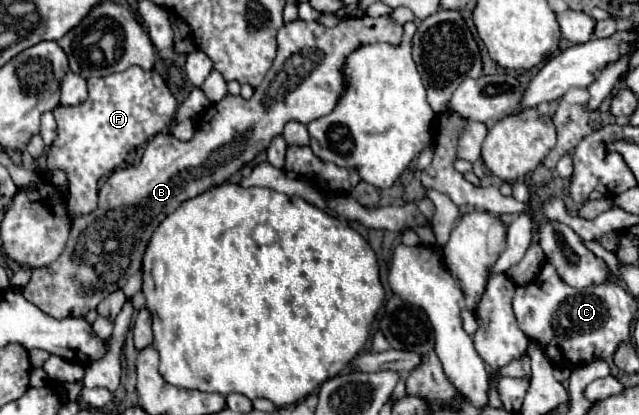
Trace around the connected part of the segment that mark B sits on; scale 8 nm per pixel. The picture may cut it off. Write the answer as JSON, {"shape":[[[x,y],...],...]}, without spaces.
{"shape":[[[388,16],[380,18],[348,18],[340,20],[336,26],[328,28],[320,22],[304,22],[296,20],[290,24],[284,24],[278,32],[278,54],[268,70],[262,84],[254,90],[254,96],[250,100],[244,100],[242,96],[224,96],[220,102],[212,104],[204,112],[202,126],[196,130],[194,138],[190,142],[180,142],[172,134],[158,134],[154,136],[142,156],[142,162],[138,166],[128,166],[114,170],[112,176],[100,186],[98,192],[98,208],[84,216],[72,218],[70,236],[66,242],[64,252],[50,264],[36,268],[30,282],[22,288],[22,294],[28,302],[32,302],[36,308],[40,308],[44,314],[62,320],[62,318],[82,318],[90,310],[94,310],[108,294],[114,290],[120,290],[130,276],[134,276],[142,268],[142,256],[148,248],[148,242],[154,234],[154,230],[160,226],[164,216],[170,216],[182,202],[212,190],[214,186],[220,186],[228,182],[232,174],[236,174],[244,164],[252,162],[260,152],[264,152],[270,142],[282,134],[286,122],[296,120],[300,124],[310,124],[316,118],[322,118],[334,110],[340,96],[346,88],[346,74],[344,64],[346,58],[358,50],[364,44],[376,44],[376,42],[388,42],[392,46],[398,46],[402,40],[402,26],[396,22],[390,22]]]}

